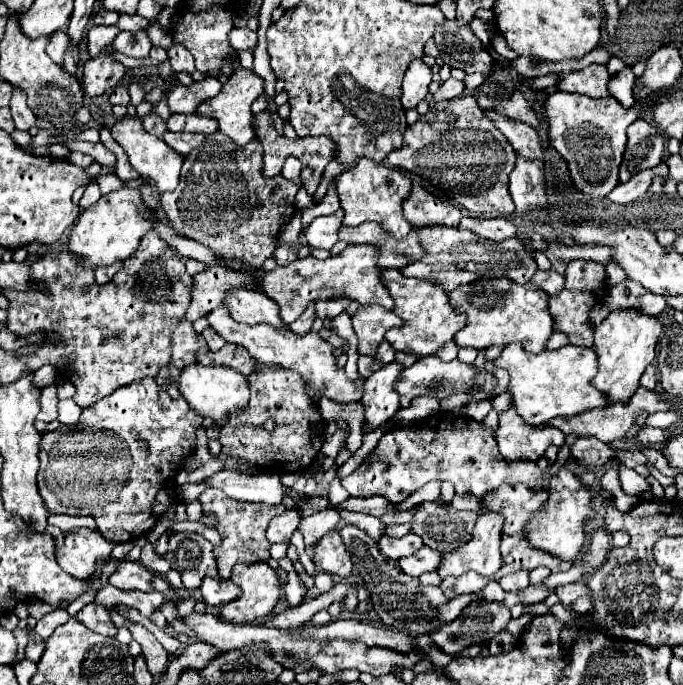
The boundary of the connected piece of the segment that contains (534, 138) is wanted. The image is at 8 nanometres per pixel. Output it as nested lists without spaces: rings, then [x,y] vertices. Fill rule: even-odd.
[[[486,108],[482,110],[486,114],[486,118],[490,118],[496,128],[508,138],[508,142],[520,152],[524,154],[526,158],[540,158],[544,160],[544,154],[540,150],[540,138],[538,134],[534,132],[532,126],[524,124],[522,120],[516,120],[516,118],[510,118],[510,116],[504,116],[500,112],[496,112],[494,108]]]

